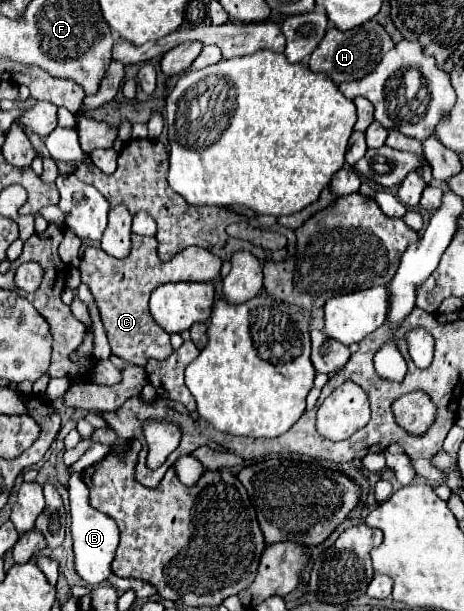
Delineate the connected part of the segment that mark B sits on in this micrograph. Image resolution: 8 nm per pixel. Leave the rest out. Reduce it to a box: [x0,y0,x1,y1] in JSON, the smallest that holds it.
[69,473,119,585]

